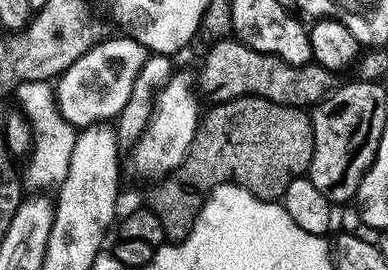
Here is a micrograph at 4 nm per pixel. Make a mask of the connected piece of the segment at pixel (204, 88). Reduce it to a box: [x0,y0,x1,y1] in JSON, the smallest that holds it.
[196,37,336,109]

